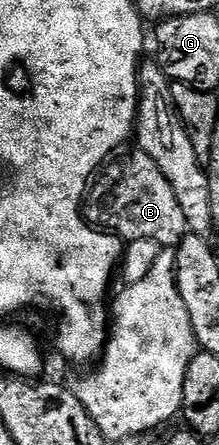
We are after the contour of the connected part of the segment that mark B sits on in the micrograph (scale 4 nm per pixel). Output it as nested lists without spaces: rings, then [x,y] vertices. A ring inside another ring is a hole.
[[[137,153],[134,159],[122,165],[117,184],[107,191],[105,204],[99,208],[99,217],[103,217],[112,228],[119,226],[126,236],[139,237],[148,242],[150,239],[153,243],[161,243],[157,245],[165,249],[176,248],[187,234],[183,205],[179,205],[175,189],[171,189],[159,165],[143,153]]]

